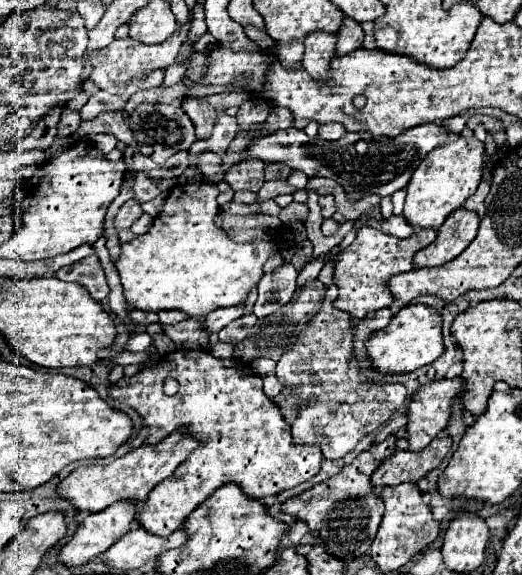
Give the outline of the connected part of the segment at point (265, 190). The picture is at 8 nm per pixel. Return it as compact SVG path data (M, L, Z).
M266 181L262 185L262 189L258 191L258 203L266 201L266 199L274 199L274 197L278 197L282 193L294 193L294 191L296 189L290 187L288 183L284 183L284 181Z

